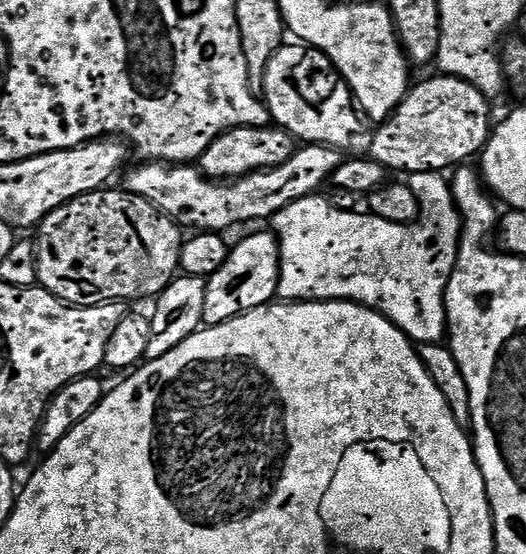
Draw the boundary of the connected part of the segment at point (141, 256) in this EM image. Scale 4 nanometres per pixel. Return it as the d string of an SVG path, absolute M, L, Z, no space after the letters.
M104 187L81 195L77 199L73 199L69 203L65 203L61 207L57 207L57 211L53 211L42 223L37 227L39 238L34 238L35 258L37 259L37 275L39 276L38 284L42 288L47 289L56 299L65 302L66 305L105 305L108 301L122 301L124 303L132 303L138 297L158 298L169 282L174 281L180 272L179 260L181 259L181 251L185 240L184 230L179 222L174 221L172 217L161 212L156 205L149 203L145 199L141 199L141 195L133 195L128 193L122 187Z

